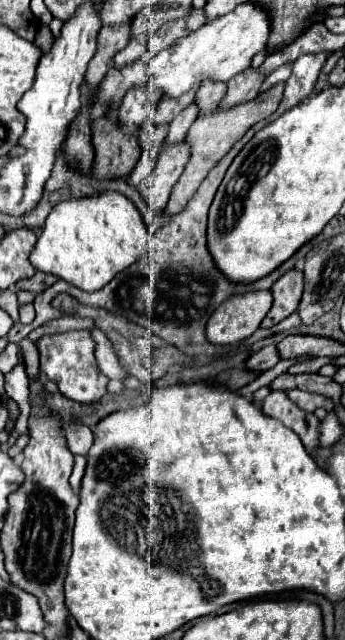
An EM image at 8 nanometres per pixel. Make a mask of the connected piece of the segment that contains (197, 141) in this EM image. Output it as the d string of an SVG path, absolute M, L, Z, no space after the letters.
M284 83L272 87L268 93L256 97L256 99L250 101L250 103L232 107L232 109L228 109L228 111L222 111L222 113L212 111L210 115L202 115L202 117L198 117L198 119L192 123L192 127L190 127L190 131L188 131L188 135L186 135L186 145L190 147L190 159L188 159L188 163L186 163L186 169L184 169L182 177L178 179L176 187L172 189L170 201L168 201L166 209L164 209L166 215L176 215L176 213L180 213L180 211L188 205L188 201L192 199L192 195L196 193L196 189L200 187L200 183L206 179L208 171L234 147L234 143L240 141L240 139L244 137L244 133L246 133L252 125L256 125L258 121L268 119L268 117L278 109L278 103L280 103L280 99L282 99L282 93L284 93Z

